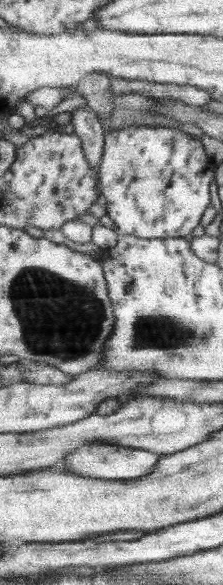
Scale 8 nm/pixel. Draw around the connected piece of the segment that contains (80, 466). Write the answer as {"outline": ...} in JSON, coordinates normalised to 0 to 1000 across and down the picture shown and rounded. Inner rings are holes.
{"outline":[[[422,757],[417,761],[372,761],[359,768],[309,774],[278,791],[332,810],[363,812],[368,815],[471,821],[592,821],[673,812],[695,805],[731,779],[722,774],[691,774],[673,769],[601,768],[475,757]]]}

